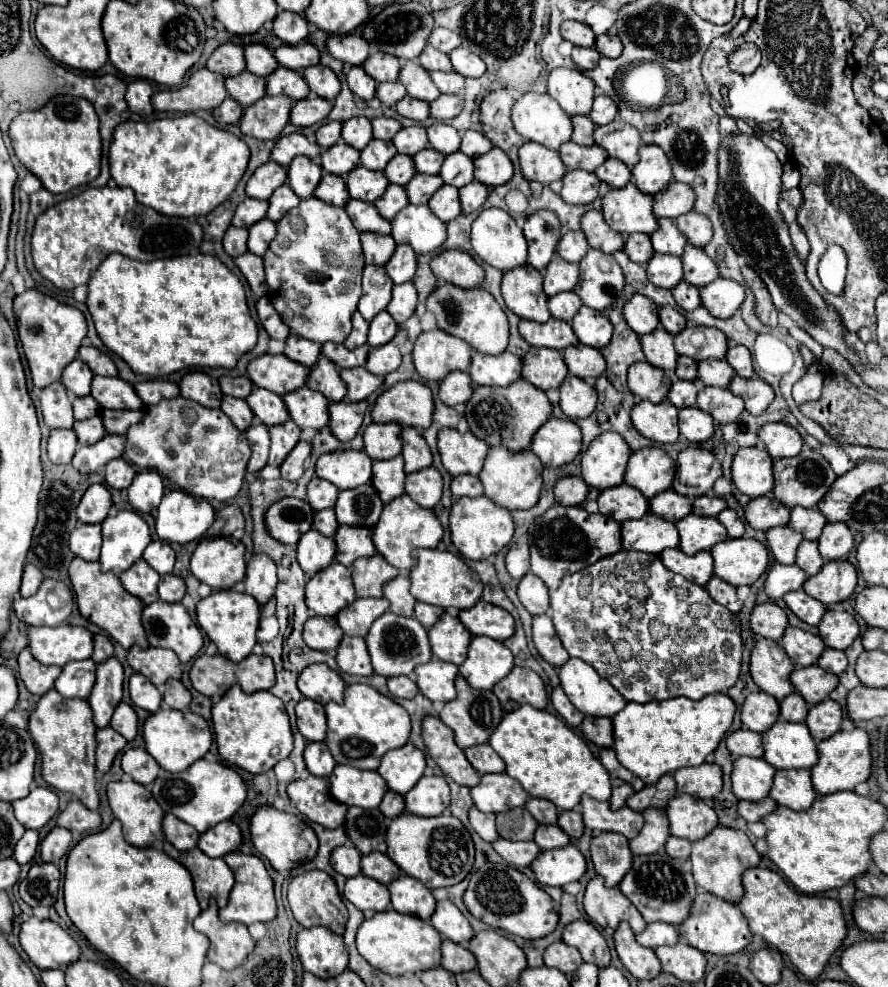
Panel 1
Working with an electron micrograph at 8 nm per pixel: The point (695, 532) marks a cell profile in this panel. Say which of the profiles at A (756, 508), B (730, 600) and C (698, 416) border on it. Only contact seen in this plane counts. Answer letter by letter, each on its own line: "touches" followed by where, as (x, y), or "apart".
A: apart
B: apart
C: apart

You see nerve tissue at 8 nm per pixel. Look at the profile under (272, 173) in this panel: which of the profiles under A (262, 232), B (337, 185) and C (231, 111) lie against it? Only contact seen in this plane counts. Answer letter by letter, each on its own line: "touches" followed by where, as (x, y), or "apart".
A: apart
B: apart
C: apart

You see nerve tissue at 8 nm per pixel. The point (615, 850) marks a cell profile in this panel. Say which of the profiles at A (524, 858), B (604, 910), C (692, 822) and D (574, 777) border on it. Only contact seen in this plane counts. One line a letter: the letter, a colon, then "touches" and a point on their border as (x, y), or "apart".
A: apart
B: touches (604, 882)
C: apart
D: apart

